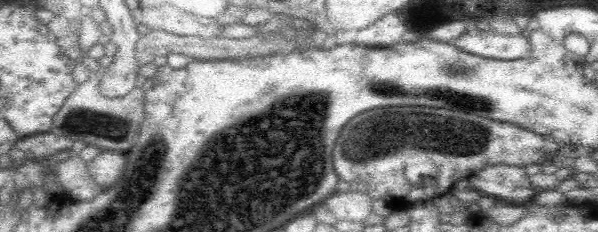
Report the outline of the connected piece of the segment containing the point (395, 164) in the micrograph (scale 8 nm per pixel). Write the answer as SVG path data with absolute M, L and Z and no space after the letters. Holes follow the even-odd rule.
M425 105L373 108L369 112L355 116L345 126L333 154L334 168L343 187L351 186L353 191L363 191L369 195L369 198L377 206L390 209L410 205L417 200L433 199L448 203L454 189L462 184L464 185L464 181L475 170L479 170L483 166L509 164L510 166L524 168L529 164L538 164L545 167L557 160L558 151L559 146L549 138L513 126L513 124L495 122L489 117L477 116L472 112L433 108ZM419 150L431 152L431 158L435 162L435 176L430 179L435 180L435 186L431 186L431 192L425 192L421 186L415 188L411 182L405 179L405 160Z

